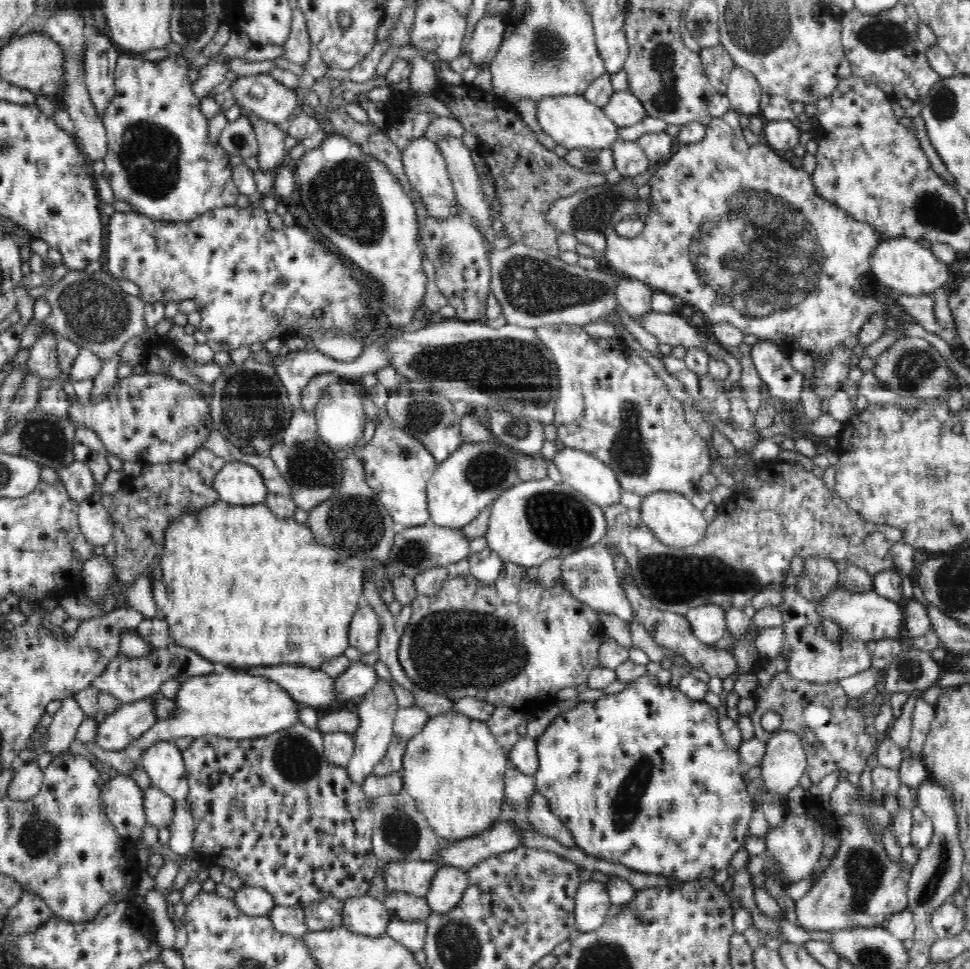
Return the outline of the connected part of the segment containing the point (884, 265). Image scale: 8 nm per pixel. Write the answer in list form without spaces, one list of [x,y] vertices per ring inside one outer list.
[[[903,236],[883,238],[871,255],[870,272],[882,285],[888,286],[896,293],[908,296],[930,294],[936,288],[947,288],[948,263],[940,261],[928,248],[921,246],[918,241]]]

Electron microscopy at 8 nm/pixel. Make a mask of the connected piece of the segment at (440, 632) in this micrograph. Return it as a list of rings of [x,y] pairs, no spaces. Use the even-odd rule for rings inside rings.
[[[506,561],[503,563],[500,576],[496,578],[497,580],[494,583],[481,582],[469,572],[464,576],[447,578],[444,586],[442,586],[442,590],[435,596],[418,595],[416,600],[411,602],[413,613],[400,639],[398,658],[404,672],[415,686],[449,698],[451,701],[461,700],[462,698],[476,698],[495,706],[520,706],[526,700],[554,696],[562,688],[575,688],[579,684],[587,682],[590,672],[596,667],[600,667],[598,648],[602,644],[605,626],[601,623],[599,613],[586,606],[586,604],[574,599],[570,595],[570,592],[568,592],[568,589],[563,586],[562,582],[555,584],[553,588],[546,589],[542,587],[542,584],[538,583],[537,578],[530,579],[526,575],[526,570],[527,567]]]

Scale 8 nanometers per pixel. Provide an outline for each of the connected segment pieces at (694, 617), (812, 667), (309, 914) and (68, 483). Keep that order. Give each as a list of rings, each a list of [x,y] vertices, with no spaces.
[[[717,605],[691,609],[685,614],[696,637],[700,641],[714,644],[726,633],[725,611]]]
[[[781,584],[783,602],[779,610],[783,614],[784,644],[779,652],[787,658],[787,671],[798,681],[809,683],[832,683],[841,678],[864,672],[871,668],[871,652],[865,641],[846,643],[843,638],[830,641],[824,639],[822,616],[818,615],[815,605],[799,594],[796,588]]]
[[[329,897],[317,903],[302,907],[304,923],[309,931],[326,931],[342,925],[342,912],[344,901]]]
[[[76,461],[56,471],[69,496],[74,501],[84,501],[95,493],[96,480],[86,464]]]

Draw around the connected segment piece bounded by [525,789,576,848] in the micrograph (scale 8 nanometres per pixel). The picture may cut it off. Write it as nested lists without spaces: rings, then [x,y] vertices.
[[[538,789],[535,790],[535,793],[530,799],[529,811],[525,817],[536,832],[556,839],[565,847],[576,847],[574,837],[570,834],[566,826],[564,826],[560,818],[550,810],[548,799],[540,794]]]

